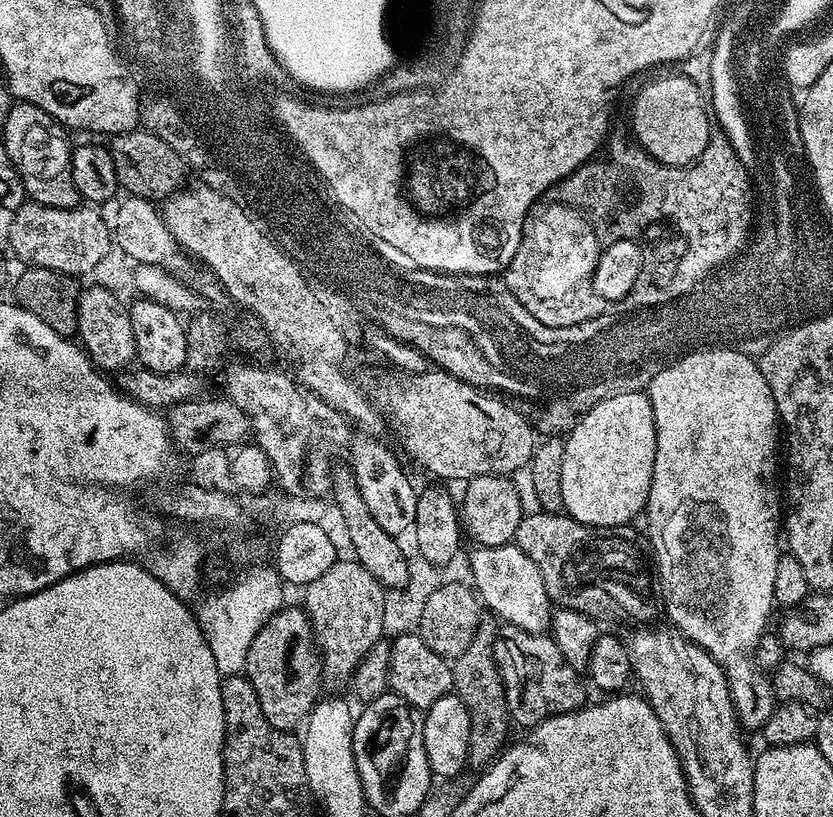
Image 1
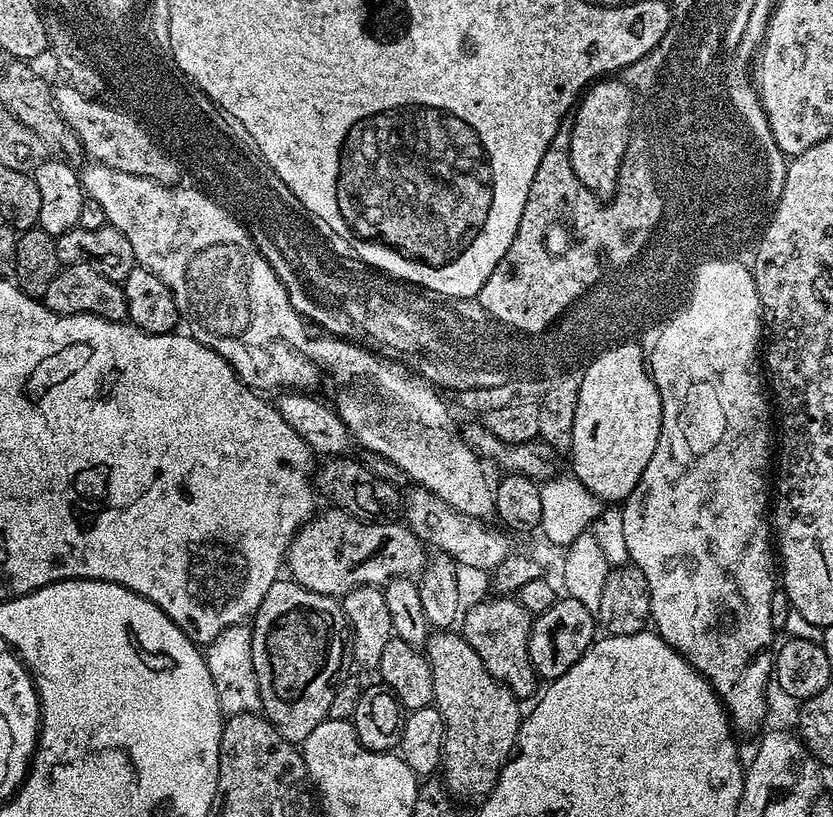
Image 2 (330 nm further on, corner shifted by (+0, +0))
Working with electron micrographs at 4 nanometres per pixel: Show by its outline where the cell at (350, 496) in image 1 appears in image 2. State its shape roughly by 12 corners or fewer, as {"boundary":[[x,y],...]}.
{"boundary":[[452,630],[428,637],[442,783],[494,790],[521,701]]}

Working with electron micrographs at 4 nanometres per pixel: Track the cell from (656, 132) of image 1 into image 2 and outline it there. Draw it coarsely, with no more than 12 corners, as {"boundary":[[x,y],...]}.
{"boundary":[[618,78],[577,103],[569,154],[577,178],[616,195],[636,98]]}

